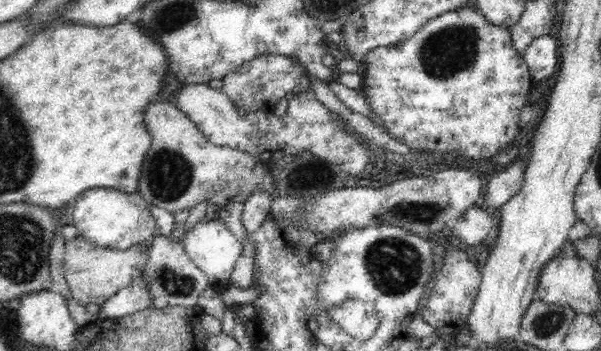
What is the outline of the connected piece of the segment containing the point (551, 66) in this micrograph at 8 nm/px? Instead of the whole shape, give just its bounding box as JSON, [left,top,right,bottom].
[523,35,558,82]

